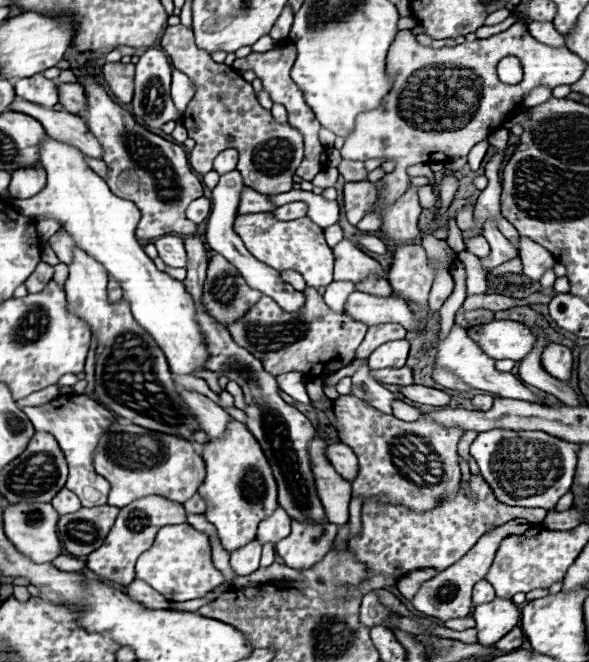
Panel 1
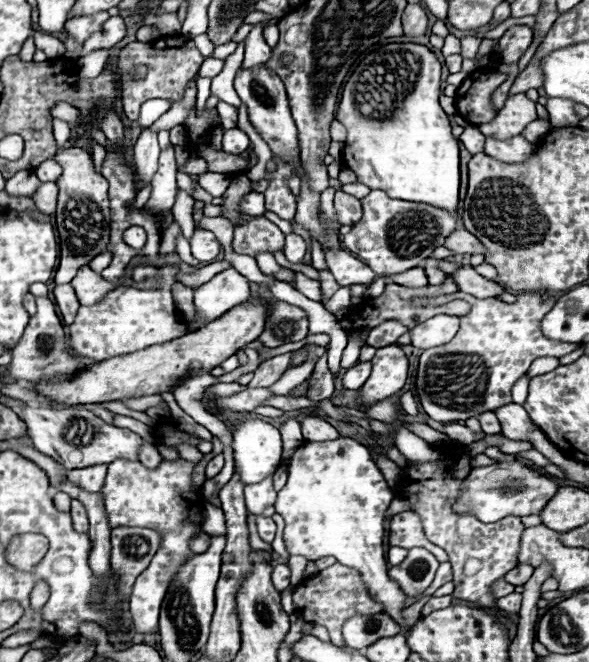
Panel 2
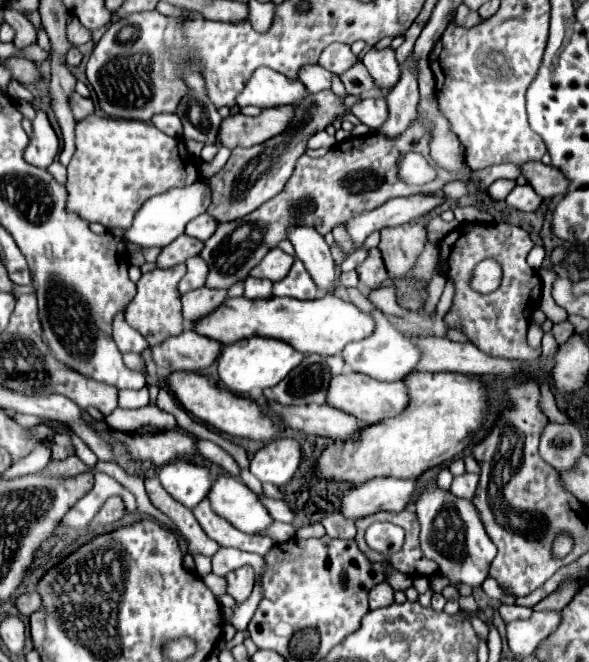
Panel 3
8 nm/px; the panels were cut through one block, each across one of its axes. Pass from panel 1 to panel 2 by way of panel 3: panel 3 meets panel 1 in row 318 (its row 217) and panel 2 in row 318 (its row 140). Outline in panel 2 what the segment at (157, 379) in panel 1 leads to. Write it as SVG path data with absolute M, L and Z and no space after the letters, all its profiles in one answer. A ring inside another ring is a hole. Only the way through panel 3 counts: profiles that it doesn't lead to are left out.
M172 222L160 244L160 254L166 256L168 264L160 268L162 276L162 288L160 290L138 290L138 288L128 288L128 286L118 286L104 300L100 300L94 306L80 306L78 316L74 324L70 326L70 350L76 356L90 358L90 360L106 360L112 356L122 356L130 354L154 344L170 342L174 338L180 338L188 334L188 326L182 318L182 314L176 310L174 298L172 298L172 286L176 284L176 274L178 274L178 254L176 254L176 238L182 234L182 228L178 222Z

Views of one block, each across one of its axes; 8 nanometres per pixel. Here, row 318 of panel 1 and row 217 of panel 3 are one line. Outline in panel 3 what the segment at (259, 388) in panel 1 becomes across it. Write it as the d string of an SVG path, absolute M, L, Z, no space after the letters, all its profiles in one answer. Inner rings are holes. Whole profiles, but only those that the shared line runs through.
M200 214L186 226L186 234L204 242L204 240L208 240L208 236L212 236L212 232L216 232L216 228L218 228L218 224L216 224L216 220L212 220L212 216Z

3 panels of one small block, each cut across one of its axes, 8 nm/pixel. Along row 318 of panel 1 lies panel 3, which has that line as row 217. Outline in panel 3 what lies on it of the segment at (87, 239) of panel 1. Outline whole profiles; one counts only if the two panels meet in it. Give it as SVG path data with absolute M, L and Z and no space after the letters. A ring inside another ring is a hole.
M198 178L194 184L184 186L184 188L172 188L160 196L150 198L140 212L134 218L134 224L126 230L126 240L130 240L132 244L138 244L142 248L150 248L150 246L168 246L170 242L174 242L180 234L184 234L184 228L190 220L194 220L196 216L204 214L208 210L208 200L210 200L212 192L208 192L208 184L204 184L204 178Z

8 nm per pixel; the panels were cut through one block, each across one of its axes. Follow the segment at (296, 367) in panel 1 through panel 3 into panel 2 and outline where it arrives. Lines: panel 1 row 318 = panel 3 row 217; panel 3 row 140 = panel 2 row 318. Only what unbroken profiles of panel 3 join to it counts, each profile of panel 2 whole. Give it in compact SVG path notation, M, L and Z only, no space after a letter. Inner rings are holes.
M446 276L446 280L440 284L440 286L424 286L424 288L408 288L408 286L400 286L400 284L386 284L384 292L376 298L362 298L362 304L356 306L356 308L348 308L348 314L344 316L344 320L340 320L340 326L342 330L346 332L348 340L350 338L360 338L360 342L364 344L368 332L376 326L376 324L382 324L384 320L398 320L400 324L404 324L406 328L414 328L418 326L420 322L432 318L436 314L436 306L426 306L426 308L416 308L410 304L410 298L414 298L416 294L452 294L456 292L456 282Z

